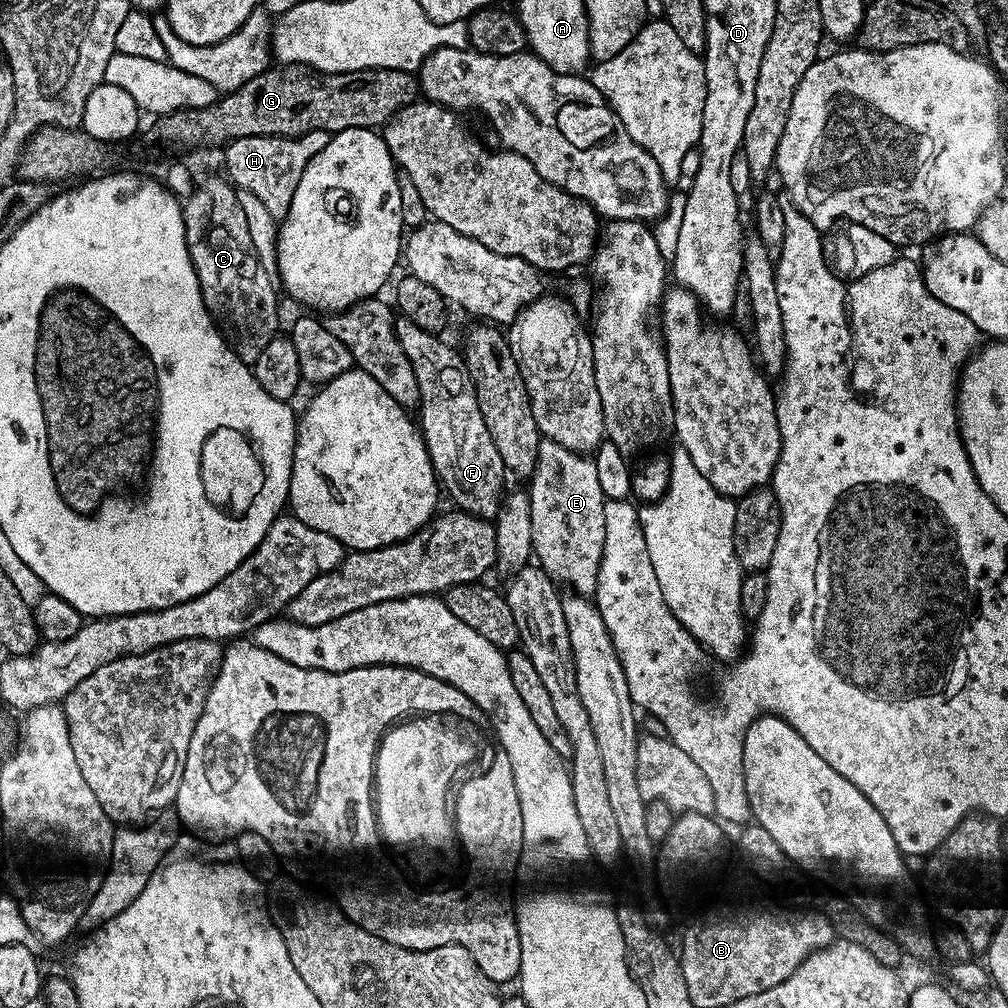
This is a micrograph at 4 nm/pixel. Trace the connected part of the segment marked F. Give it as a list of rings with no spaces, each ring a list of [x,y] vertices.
[[[397,319],[394,327],[397,342],[416,369],[416,387],[420,390],[418,424],[443,491],[445,488],[452,495],[456,503],[453,505],[459,511],[492,520],[498,514],[505,491],[506,469],[498,454],[498,446],[494,446],[494,438],[490,438],[490,430],[486,430],[476,388],[468,377],[461,353],[443,344],[439,335],[422,330],[409,320]]]

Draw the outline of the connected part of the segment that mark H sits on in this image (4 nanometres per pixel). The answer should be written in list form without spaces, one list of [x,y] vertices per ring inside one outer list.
[[[314,130],[307,132],[305,136],[289,138],[287,136],[247,136],[246,138],[238,138],[232,141],[223,149],[224,164],[228,167],[226,176],[229,181],[240,192],[252,192],[258,198],[262,198],[262,206],[266,206],[266,210],[270,210],[270,214],[278,222],[283,221],[290,210],[290,202],[294,198],[294,190],[298,186],[298,182],[304,173],[304,167],[312,160],[314,154],[318,154],[328,145],[330,133],[326,130]]]

